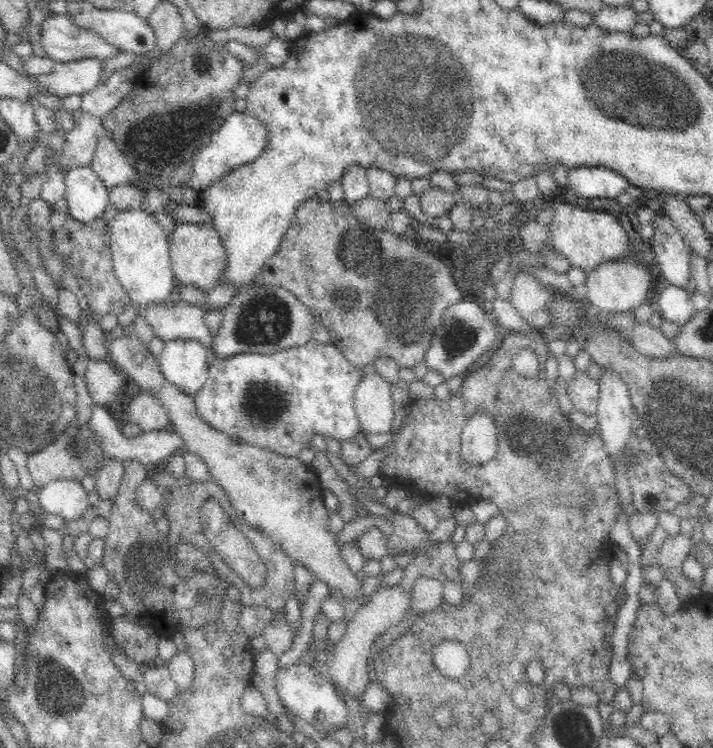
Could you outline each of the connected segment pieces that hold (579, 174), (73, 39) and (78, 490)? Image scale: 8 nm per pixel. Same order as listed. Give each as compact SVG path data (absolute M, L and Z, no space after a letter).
M582 165L567 172L564 190L576 198L615 198L629 184L626 179L602 166Z
M54 15L43 23L42 46L55 63L69 63L87 59L106 61L121 54L98 31L83 28L73 16Z
M74 479L51 481L37 491L40 508L68 523L80 521L86 515L91 507L88 493L81 482Z

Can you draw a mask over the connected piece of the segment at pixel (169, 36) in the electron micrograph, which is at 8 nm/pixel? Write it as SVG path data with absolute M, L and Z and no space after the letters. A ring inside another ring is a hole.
M160 1L147 16L147 20L158 36L158 51L160 54L169 52L181 40L183 17L181 8L172 1Z

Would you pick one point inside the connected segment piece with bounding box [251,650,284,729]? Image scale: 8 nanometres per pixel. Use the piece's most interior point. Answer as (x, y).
(265, 665)

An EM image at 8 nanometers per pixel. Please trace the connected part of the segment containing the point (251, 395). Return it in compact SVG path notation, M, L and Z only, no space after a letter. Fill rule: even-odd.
M315 340L272 354L218 357L209 365L202 388L191 395L193 413L235 442L296 457L316 433L338 440L360 430L353 402L362 374L334 345Z

